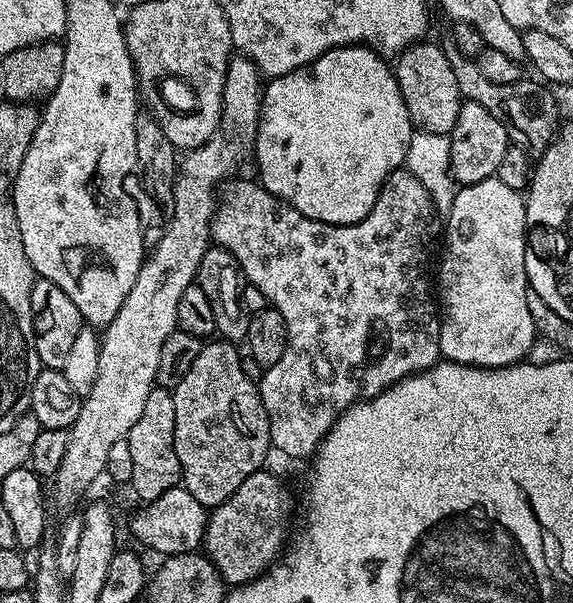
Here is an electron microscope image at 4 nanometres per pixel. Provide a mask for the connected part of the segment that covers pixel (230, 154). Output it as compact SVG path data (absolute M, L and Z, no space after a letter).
M233 56L229 59L229 71L225 73L225 87L223 88L223 96L221 97L221 124L216 134L206 140L202 146L196 146L195 149L188 151L180 159L177 168L177 177L173 180L173 200L171 203L171 211L173 215L169 218L169 227L164 231L160 231L156 246L148 251L145 263L139 268L139 276L135 276L135 285L131 287L131 292L127 292L127 300L123 300L123 308L119 308L119 312L115 316L115 320L111 320L111 324L104 327L103 333L100 335L100 350L98 352L98 375L95 378L94 387L91 388L89 395L83 398L81 407L79 408L79 416L75 420L75 424L69 427L69 440L67 442L67 452L63 455L63 464L59 464L57 473L52 479L51 485L57 489L57 498L65 506L73 506L85 494L85 489L96 480L97 477L102 477L105 474L105 465L107 464L107 456L111 452L111 447L117 443L120 438L128 439L131 428L135 424L135 420L139 420L139 415L143 412L143 403L147 400L147 396L153 391L157 381L157 373L159 372L159 360L163 356L163 344L167 344L167 340L172 336L174 330L178 329L177 313L179 312L179 299L183 297L183 292L187 292L189 286L194 285L197 277L197 269L199 268L199 260L203 260L206 250L211 245L211 227L213 224L213 216L217 212L217 204L219 201L219 187L230 177L229 174L241 161L245 158L245 153L254 149L257 140L257 122L261 119L261 96L263 93L263 75L257 69L251 59L244 56Z

